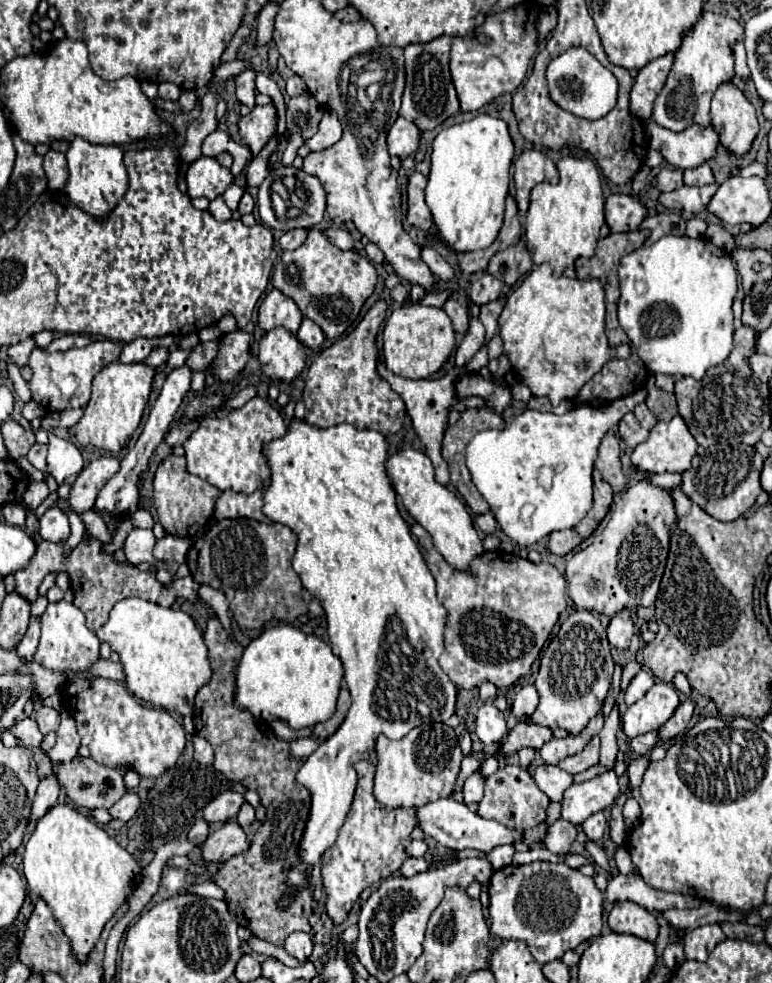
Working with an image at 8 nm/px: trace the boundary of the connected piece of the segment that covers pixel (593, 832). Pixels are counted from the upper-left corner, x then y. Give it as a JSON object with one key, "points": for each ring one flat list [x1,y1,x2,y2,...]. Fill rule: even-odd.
{"points":[[603,811,593,813,587,821,581,823,581,827,591,841,599,841,605,835,605,829,607,829,607,817,605,817]]}

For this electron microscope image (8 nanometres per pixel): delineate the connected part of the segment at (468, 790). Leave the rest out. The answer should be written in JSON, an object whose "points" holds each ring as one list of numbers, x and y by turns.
{"points":[[477,769,477,771,465,781,465,787,463,787,465,803,467,803,467,805,479,803,481,797,483,797,483,789,485,789,485,775,481,773,481,769]]}

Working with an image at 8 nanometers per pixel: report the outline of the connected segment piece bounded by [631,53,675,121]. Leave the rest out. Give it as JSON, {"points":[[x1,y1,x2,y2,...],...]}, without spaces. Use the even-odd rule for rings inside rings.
{"points":[[667,53,637,71,635,87,631,91,631,111,639,119,647,121,651,117,653,101,659,95,659,89,663,89,663,85,665,85,665,79,667,79,667,73,671,71,673,59,675,59,675,55]]}

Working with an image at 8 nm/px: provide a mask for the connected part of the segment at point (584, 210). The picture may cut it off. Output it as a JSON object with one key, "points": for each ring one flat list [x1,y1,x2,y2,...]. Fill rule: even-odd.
{"points":[[563,157,557,163,557,185,535,185,525,221,525,243,535,265,549,263,555,275,561,275,577,257,593,257,603,217,603,191,597,167,591,159]]}

